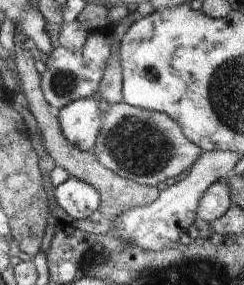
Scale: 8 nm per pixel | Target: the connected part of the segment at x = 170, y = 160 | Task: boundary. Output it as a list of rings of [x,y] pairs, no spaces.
[[[123,101],[104,107],[94,153],[97,160],[117,176],[154,187],[189,171],[202,151],[187,139],[180,124],[167,113],[143,110]]]

